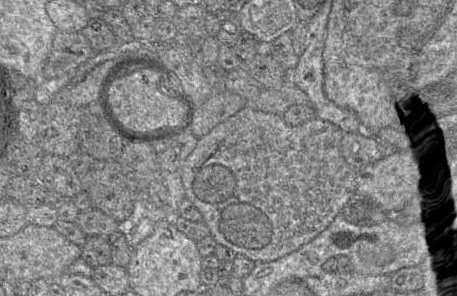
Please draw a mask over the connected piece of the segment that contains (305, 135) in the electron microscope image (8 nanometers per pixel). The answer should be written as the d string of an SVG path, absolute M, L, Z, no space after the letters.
M247 104L237 113L215 126L208 134L198 138L195 149L180 167L185 196L200 211L203 221L210 229L210 235L218 244L231 249L237 255L249 258L255 263L277 260L298 250L324 231L356 193L357 170L347 163L340 150L343 134L344 132L336 125L316 117L303 124L292 126L285 122L282 115L264 112L258 110L253 104Z

